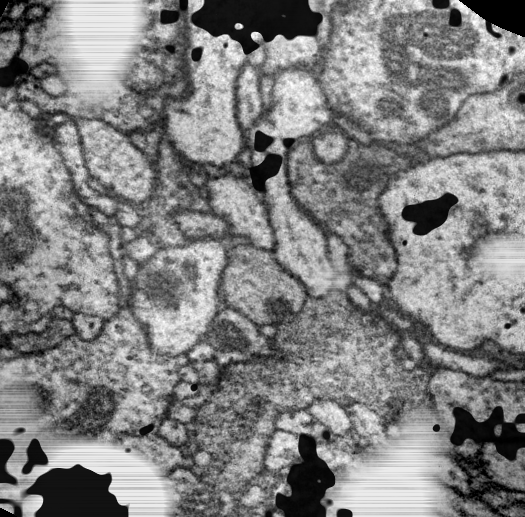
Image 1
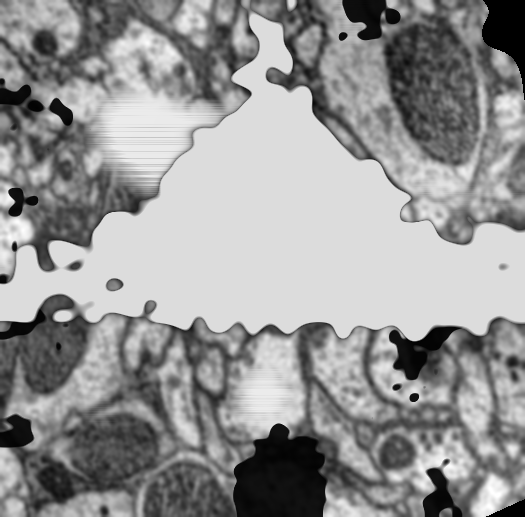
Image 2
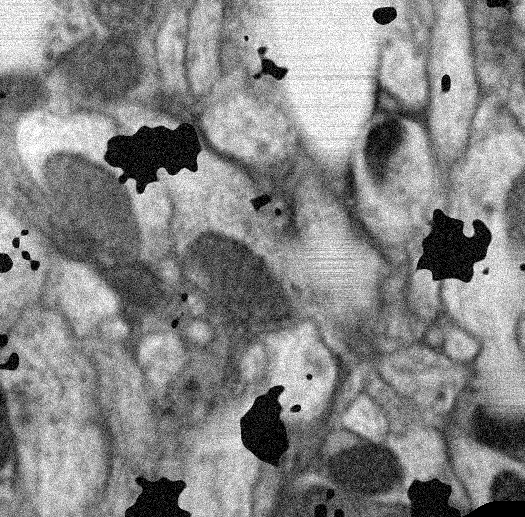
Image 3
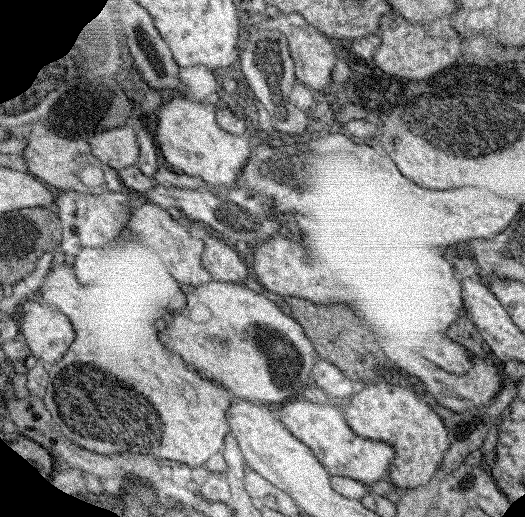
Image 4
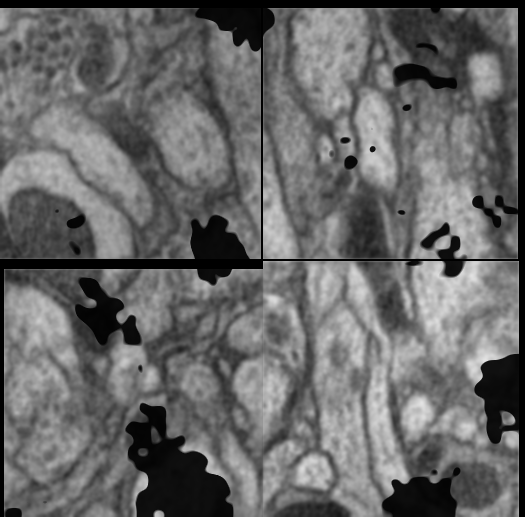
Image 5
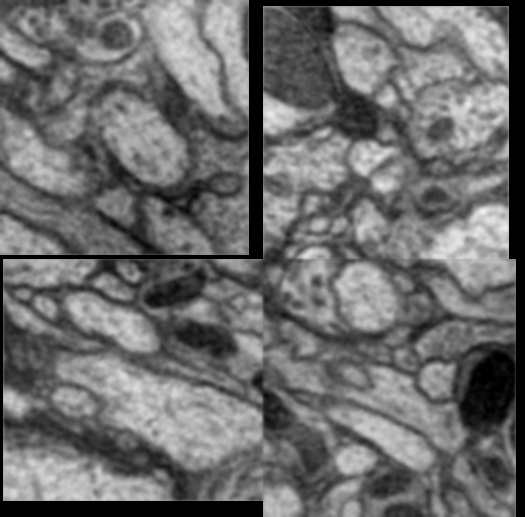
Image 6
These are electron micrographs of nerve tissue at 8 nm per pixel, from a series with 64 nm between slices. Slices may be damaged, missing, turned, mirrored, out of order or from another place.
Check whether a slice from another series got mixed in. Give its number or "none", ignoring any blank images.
1

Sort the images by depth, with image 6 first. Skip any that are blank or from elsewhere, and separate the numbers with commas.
6, 5, 4, 3, 2

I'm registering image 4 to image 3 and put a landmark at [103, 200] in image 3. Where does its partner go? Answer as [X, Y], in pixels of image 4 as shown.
[455, 132]

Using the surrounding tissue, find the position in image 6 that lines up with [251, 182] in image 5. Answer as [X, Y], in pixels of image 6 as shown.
[171, 220]

